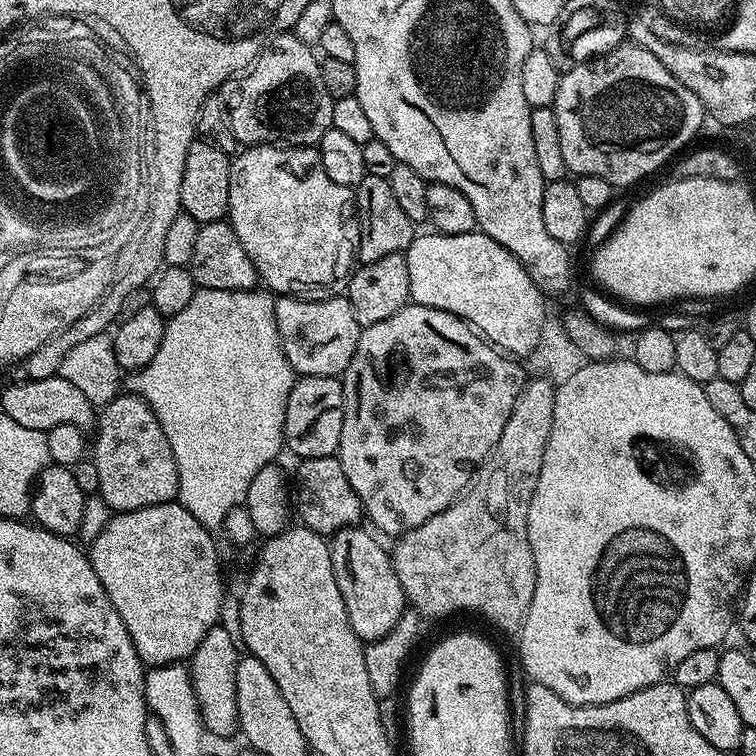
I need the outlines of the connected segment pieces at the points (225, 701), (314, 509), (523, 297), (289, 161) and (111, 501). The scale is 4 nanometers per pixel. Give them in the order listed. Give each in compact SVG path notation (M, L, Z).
M224 627L211 628L198 642L198 650L190 657L190 671L196 701L200 707L200 717L209 732L215 735L231 736L239 729L237 691L235 689L235 668L241 653L236 652L238 640Z
M336 456L300 460L297 465L296 482L294 478L294 508L297 513L300 511L299 523L303 527L328 538L340 528L350 528L361 523L360 499L358 494L354 494L354 486L346 482L346 474Z
M482 231L466 234L417 234L408 247L410 300L446 310L472 325L489 344L513 358L528 358L542 333L545 293L526 274L522 262Z
M257 144L237 151L231 157L230 163L232 166L230 170L230 202L226 219L231 224L234 234L238 234L238 242L242 242L242 250L246 250L250 262L254 262L259 283L277 297L293 296L295 300L329 300L331 296L341 295L348 287L348 279L352 277L354 265L358 260L356 248L360 245L360 222L356 219L353 189L338 186L338 182L332 181L326 175L326 170L322 170L322 158L319 151L312 146Z
M118 394L99 409L94 425L96 441L90 444L90 460L96 467L98 495L113 513L133 512L146 506L170 504L179 494L178 466L162 426L141 396Z

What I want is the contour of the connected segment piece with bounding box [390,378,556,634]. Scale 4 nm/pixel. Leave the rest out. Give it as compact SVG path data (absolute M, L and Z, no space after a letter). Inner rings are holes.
M545 378L533 379L529 379L523 390L520 391L518 402L514 402L514 410L510 410L510 418L502 430L502 438L498 438L498 442L492 447L492 455L484 461L482 467L475 473L472 483L468 485L460 499L455 500L446 510L442 510L442 514L434 514L434 518L422 522L422 526L405 532L393 543L396 545L391 545L390 555L394 566L394 574L398 576L398 582L402 584L404 599L421 617L452 616L455 612L460 612L465 608L468 612L477 612L478 615L485 616L494 627L501 628L504 632L519 633L524 624L526 614L530 610L530 602L534 598L534 582L536 581L534 554L530 550L530 538L528 537L528 511L530 510L530 498L538 486L538 474L542 470L542 458L546 454L546 442L550 438L550 426L554 422L554 398L556 397L552 380Z

